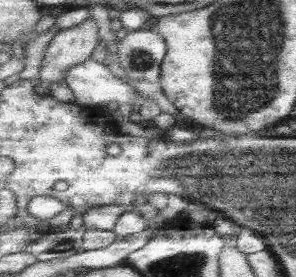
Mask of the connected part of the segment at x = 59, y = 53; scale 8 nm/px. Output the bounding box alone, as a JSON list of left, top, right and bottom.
[37,18,102,86]

